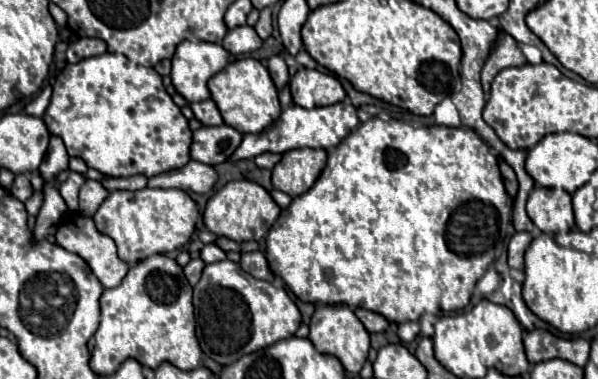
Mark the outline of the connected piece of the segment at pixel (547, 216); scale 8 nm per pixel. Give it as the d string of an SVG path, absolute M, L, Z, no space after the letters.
M535 187L527 201L527 215L545 233L569 231L575 227L571 195L563 189Z

